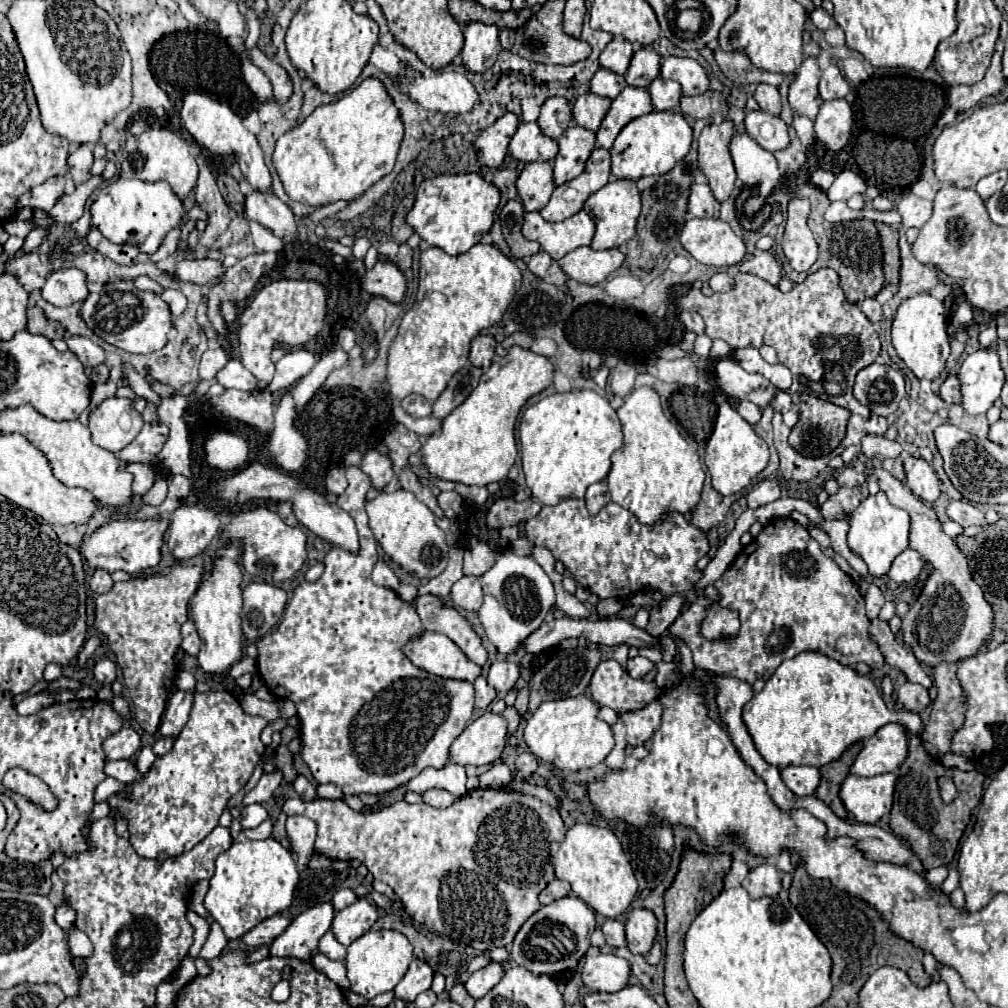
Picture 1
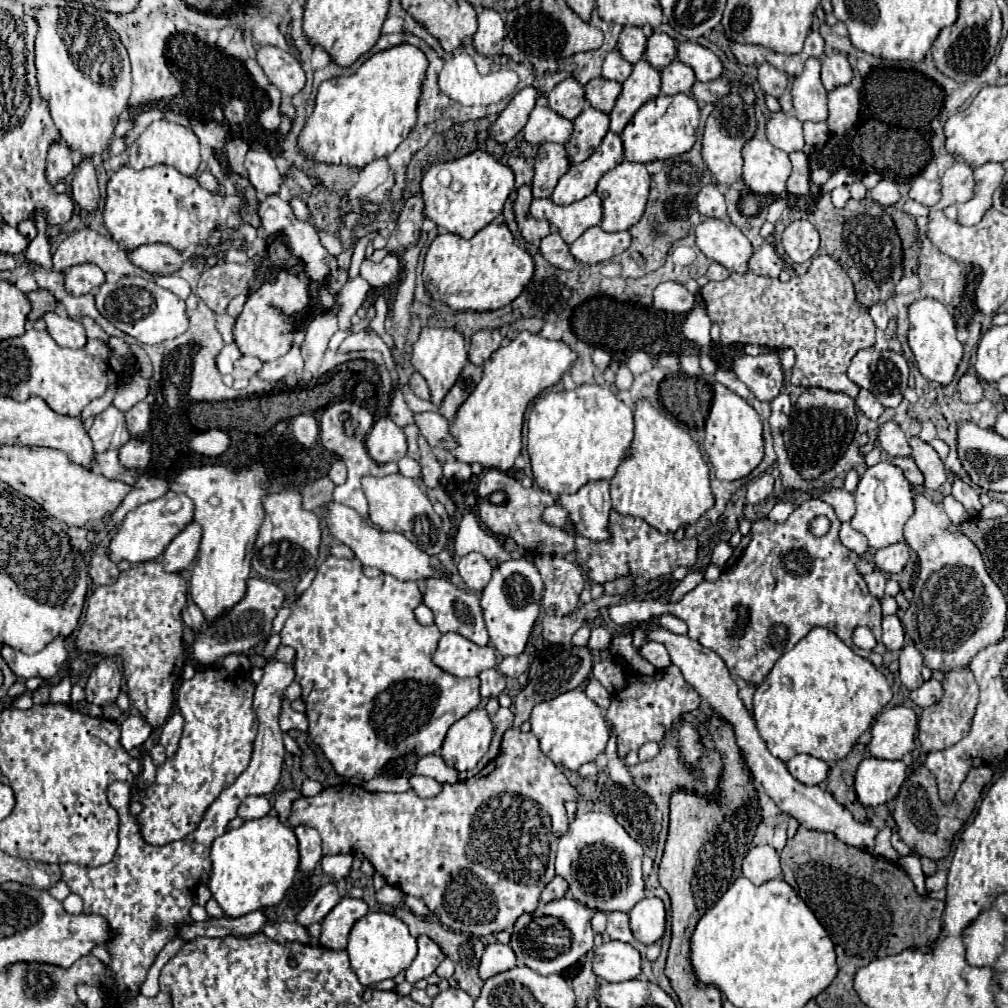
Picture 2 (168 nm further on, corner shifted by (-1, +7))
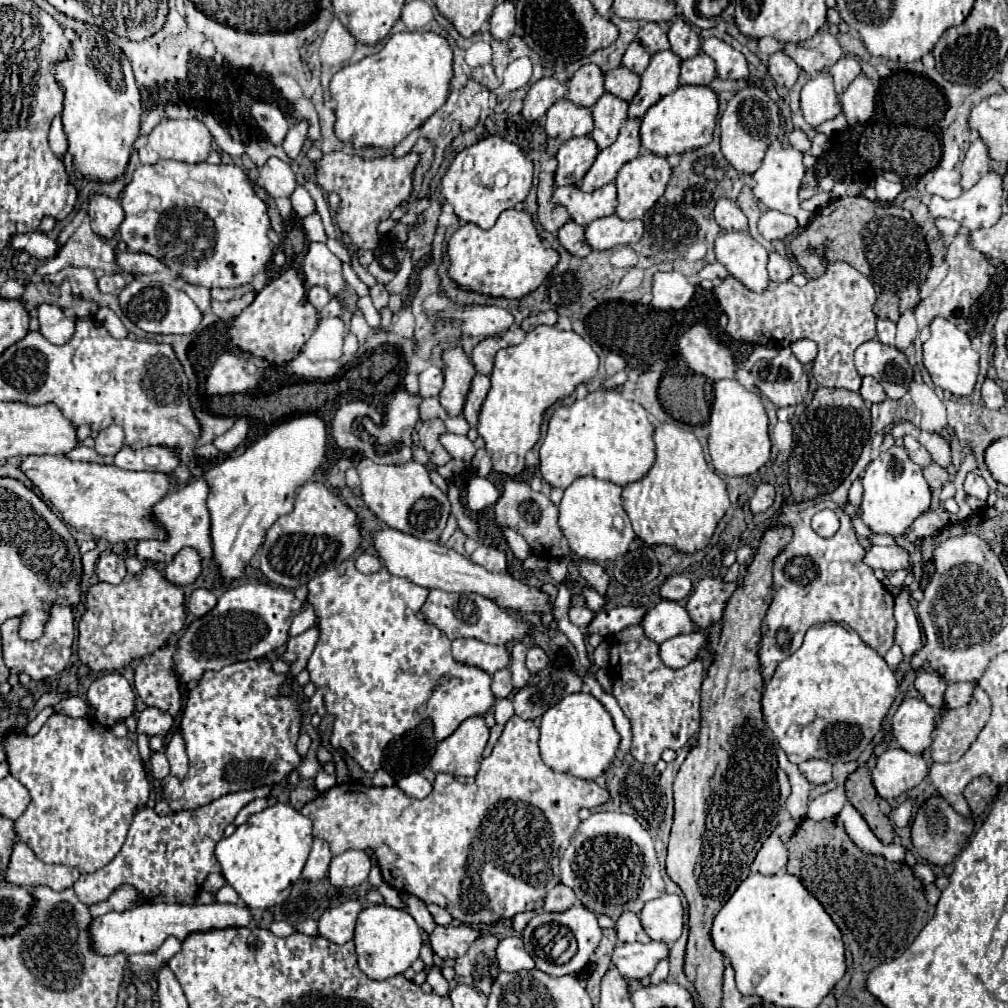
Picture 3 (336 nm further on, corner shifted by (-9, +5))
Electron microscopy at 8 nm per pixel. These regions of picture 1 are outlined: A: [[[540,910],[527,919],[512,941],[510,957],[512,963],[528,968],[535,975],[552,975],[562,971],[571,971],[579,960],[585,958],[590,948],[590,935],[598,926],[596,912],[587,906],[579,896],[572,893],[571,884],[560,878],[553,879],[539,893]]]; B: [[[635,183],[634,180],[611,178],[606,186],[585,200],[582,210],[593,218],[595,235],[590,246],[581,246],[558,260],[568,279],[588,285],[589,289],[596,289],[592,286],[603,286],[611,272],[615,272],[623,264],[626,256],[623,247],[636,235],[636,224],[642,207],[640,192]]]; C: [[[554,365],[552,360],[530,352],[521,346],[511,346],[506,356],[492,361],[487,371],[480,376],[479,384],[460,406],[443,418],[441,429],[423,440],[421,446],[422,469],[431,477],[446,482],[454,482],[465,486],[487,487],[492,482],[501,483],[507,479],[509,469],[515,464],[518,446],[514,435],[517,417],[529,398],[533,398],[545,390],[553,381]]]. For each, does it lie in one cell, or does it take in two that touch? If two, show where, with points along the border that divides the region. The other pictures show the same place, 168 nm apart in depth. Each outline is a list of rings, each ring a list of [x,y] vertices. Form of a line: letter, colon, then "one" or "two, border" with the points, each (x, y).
A: two, border (571, 893), (556, 899), (541, 905)
B: two, border (589, 247), (598, 250), (610, 247), (622, 248)
C: one

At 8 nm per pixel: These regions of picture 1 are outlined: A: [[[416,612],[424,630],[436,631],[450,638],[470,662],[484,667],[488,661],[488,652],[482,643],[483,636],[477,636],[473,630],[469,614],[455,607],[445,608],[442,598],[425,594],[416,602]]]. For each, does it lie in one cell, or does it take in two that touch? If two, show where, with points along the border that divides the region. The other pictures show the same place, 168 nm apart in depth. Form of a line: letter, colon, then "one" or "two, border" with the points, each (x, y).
A: one

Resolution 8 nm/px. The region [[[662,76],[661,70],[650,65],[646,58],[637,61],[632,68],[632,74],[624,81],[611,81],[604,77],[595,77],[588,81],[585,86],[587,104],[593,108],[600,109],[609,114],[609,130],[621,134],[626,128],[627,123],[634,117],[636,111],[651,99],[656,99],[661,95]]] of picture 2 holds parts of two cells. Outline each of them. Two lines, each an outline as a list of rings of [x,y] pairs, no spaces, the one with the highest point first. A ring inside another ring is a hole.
[[[646,58],[637,61],[632,74],[621,83],[620,96],[609,113],[609,130],[621,134],[644,103],[661,95],[661,83],[661,70],[650,65]]]
[[[595,77],[585,86],[587,104],[609,114],[620,96],[621,89],[622,84],[618,81]]]

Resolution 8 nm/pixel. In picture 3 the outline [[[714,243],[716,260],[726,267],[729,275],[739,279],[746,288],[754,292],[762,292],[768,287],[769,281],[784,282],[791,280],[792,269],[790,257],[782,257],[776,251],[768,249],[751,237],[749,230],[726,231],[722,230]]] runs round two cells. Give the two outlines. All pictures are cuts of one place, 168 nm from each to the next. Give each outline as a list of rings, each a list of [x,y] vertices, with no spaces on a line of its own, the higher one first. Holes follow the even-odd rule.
[[[748,229],[719,234],[714,243],[716,260],[750,291],[764,291],[771,281],[767,271],[770,249],[755,241]]]
[[[773,249],[770,250],[767,271],[771,281],[784,282],[791,280],[793,272],[790,264],[792,259],[790,259],[788,255],[787,258],[788,259],[782,257],[782,255],[778,255]]]

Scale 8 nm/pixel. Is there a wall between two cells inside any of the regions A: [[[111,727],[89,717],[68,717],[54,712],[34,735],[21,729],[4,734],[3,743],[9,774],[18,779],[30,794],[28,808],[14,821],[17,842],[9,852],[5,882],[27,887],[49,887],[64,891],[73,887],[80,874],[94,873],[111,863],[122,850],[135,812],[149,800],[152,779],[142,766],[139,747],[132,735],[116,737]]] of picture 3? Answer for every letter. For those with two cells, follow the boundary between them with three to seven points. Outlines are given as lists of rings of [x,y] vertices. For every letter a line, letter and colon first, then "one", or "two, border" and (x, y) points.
A: two, border (17, 841), (23, 842), (44, 862), (73, 866), (80, 873)

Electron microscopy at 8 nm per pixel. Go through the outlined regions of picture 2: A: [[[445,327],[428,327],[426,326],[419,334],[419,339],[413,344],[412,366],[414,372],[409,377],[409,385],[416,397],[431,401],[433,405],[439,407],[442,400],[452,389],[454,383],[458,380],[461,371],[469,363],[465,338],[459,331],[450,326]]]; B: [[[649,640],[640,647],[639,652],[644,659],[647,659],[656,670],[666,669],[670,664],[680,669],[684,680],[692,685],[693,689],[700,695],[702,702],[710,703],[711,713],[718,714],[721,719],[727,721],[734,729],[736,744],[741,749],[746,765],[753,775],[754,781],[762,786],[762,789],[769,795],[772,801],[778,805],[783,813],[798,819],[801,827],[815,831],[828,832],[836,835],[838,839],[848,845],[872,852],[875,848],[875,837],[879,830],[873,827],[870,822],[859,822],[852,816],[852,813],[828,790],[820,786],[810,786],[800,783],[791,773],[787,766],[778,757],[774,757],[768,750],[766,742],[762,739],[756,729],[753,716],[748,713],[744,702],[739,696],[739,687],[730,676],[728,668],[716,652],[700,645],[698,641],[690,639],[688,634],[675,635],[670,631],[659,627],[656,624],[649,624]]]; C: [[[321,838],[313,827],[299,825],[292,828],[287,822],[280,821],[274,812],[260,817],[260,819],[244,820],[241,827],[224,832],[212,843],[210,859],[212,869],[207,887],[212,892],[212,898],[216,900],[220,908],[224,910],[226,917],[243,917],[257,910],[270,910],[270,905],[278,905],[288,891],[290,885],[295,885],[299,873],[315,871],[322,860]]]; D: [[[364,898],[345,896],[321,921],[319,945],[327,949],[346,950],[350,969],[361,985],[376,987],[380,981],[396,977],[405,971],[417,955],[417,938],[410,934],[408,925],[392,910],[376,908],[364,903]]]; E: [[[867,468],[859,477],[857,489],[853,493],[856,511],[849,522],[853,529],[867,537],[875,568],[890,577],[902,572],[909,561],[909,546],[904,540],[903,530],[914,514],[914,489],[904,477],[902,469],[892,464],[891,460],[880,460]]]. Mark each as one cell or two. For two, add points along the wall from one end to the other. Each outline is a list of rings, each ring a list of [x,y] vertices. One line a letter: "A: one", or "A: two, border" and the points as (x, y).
A: two, border (414, 371), (417, 371), (426, 382), (431, 400)
B: two, border (649, 640), (658, 640), (665, 647), (672, 663)
C: two, border (294, 828), (293, 832), (298, 841), (298, 873)
D: two, border (370, 907), (351, 927), (347, 936), (346, 949)
E: two, border (903, 540), (887, 545), (871, 551)

